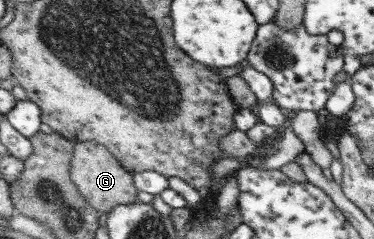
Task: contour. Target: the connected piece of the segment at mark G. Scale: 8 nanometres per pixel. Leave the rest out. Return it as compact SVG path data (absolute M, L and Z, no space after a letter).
M84 139L75 145L71 178L90 205L100 213L109 214L120 205L141 203L138 200L139 190L136 188L134 173L127 171L108 148L94 140Z

